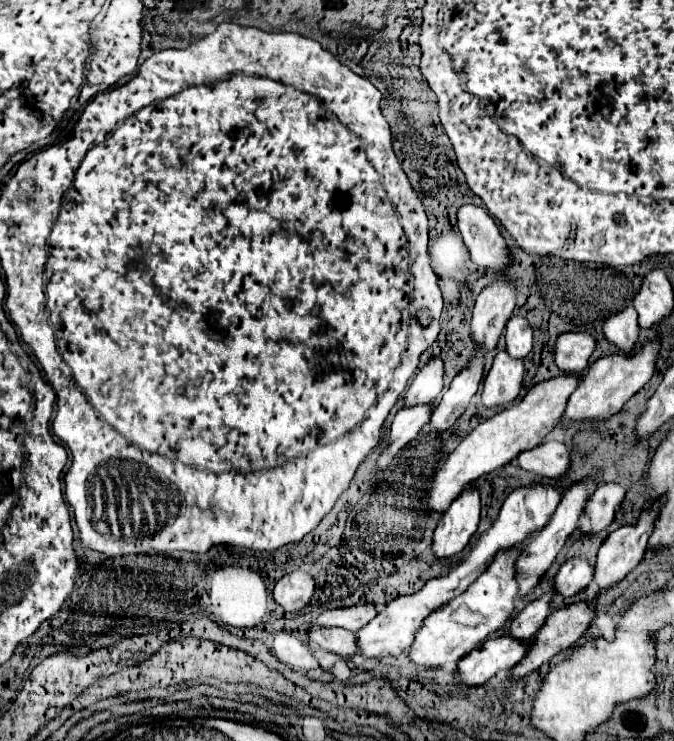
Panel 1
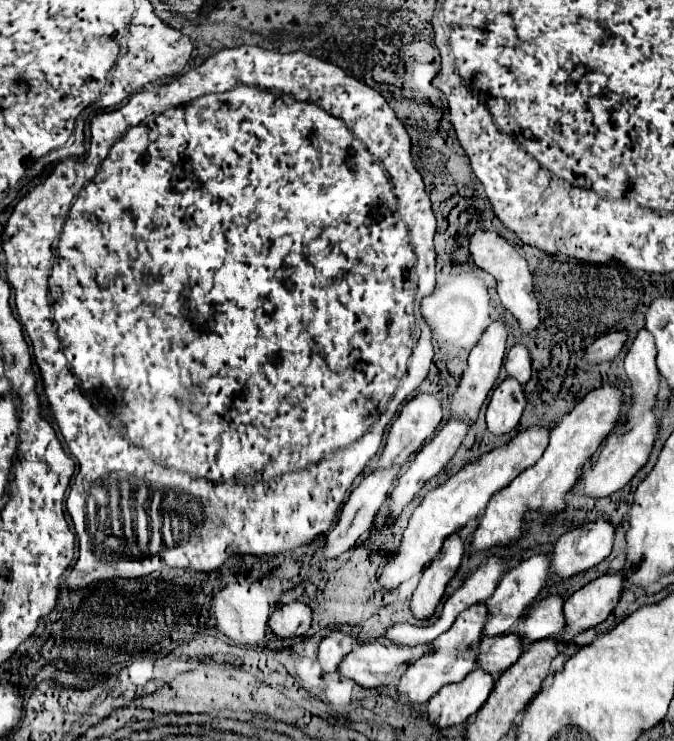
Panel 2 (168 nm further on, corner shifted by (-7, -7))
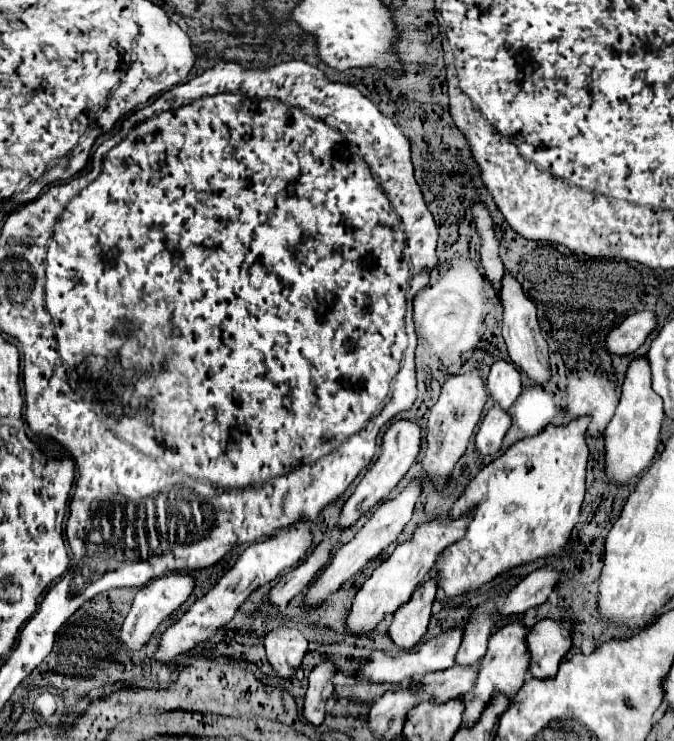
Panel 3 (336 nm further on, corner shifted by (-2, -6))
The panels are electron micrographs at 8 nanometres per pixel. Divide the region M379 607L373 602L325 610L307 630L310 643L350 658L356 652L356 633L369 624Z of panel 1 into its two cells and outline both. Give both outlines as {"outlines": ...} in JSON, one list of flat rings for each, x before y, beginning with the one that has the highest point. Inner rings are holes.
{"outlines":[[[373,602,358,603,350,607,327,609,316,618,316,623,321,627,341,627,357,633,375,618,378,611,379,607]],[[316,621,311,622,307,630,310,643,320,648,335,652,341,657,350,658,356,652,356,633,341,627,321,627]]]}

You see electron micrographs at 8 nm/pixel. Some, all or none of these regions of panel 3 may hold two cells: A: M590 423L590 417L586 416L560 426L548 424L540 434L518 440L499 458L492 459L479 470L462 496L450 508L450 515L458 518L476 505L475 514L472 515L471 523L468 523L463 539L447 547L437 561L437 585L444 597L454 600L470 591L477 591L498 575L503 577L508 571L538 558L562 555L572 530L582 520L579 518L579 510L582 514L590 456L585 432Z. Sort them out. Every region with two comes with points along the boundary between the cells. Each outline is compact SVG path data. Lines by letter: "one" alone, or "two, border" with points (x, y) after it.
A: one

